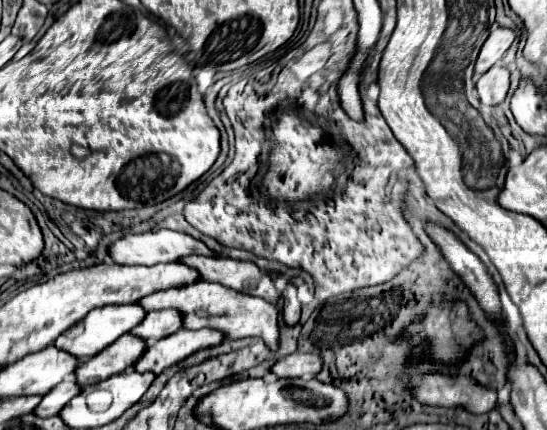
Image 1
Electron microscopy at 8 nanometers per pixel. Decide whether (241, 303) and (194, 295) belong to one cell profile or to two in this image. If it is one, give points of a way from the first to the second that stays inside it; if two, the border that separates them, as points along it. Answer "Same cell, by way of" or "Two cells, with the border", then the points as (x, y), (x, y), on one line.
Same cell, by way of (204, 295), (196, 293)

